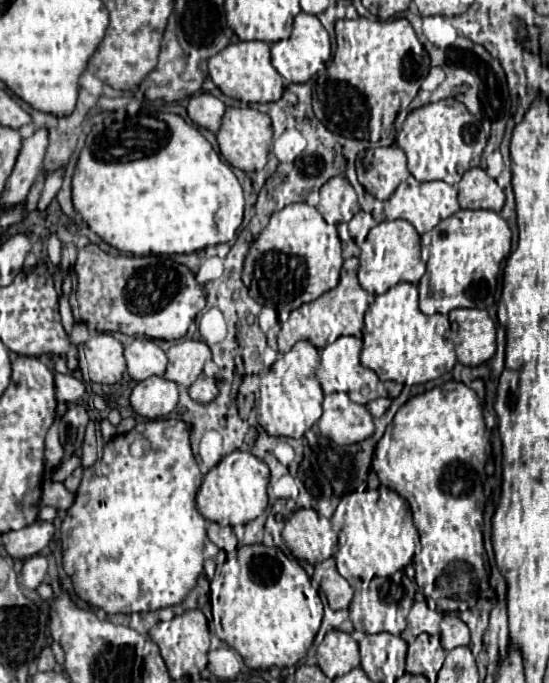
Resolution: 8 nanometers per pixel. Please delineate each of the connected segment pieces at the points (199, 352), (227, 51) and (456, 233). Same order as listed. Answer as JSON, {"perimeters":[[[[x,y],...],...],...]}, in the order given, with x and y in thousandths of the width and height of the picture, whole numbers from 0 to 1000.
{"perimeters":[[[[333,499],[319,502],[304,514],[308,531],[301,552],[344,567],[370,543],[370,534],[377,526],[384,526],[384,511],[370,499]]],[[[435,60],[413,66],[381,89],[381,110],[388,122],[424,145],[443,151],[494,151],[508,148],[515,136],[515,113],[494,95],[490,63],[483,60]]],[[[836,306],[767,346],[767,366],[781,366],[778,400],[763,411],[763,452],[778,461],[814,461],[836,449],[894,449],[913,382],[931,365],[931,335],[902,309]]]]}

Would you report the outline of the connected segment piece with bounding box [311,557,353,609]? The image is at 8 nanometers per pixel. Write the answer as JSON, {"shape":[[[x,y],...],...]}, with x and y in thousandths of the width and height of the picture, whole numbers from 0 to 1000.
{"shape":[[[607,816],[574,827],[566,855],[577,864],[592,865],[603,892],[632,892],[643,877],[643,862],[617,842]]]}

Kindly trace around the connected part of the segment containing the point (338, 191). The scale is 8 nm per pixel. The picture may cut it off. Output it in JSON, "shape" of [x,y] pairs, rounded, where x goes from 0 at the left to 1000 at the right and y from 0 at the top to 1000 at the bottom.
{"shape":[[[603,259],[603,265],[596,265],[596,271],[588,271],[585,277],[577,309],[596,327],[621,327],[641,321],[654,309],[654,297],[639,268],[628,259]]]}

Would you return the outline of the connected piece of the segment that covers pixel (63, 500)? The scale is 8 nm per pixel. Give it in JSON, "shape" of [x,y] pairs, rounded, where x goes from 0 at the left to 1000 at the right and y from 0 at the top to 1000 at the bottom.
{"shape":[[[107,704],[78,707],[75,739],[93,739],[93,742],[100,742],[115,754],[133,739],[133,731],[137,731],[137,725],[126,722],[115,707],[107,707]]]}

